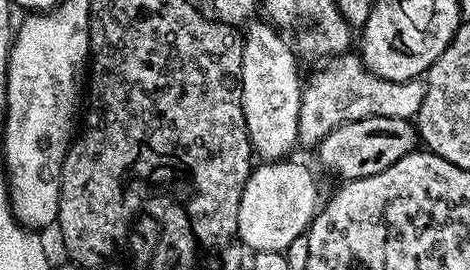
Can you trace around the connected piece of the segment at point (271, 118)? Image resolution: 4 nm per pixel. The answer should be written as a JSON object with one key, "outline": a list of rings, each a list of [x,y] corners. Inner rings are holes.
{"outline":[[[271,24],[251,25],[247,26],[248,33],[243,34],[242,51],[242,111],[248,128],[248,140],[259,156],[261,153],[261,158],[284,159],[298,145],[302,92],[302,73],[300,77],[300,69],[296,66],[298,54],[289,38]]]}

